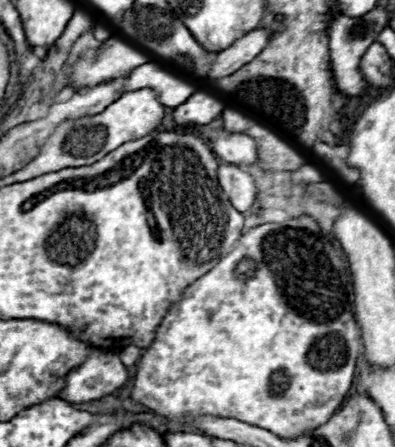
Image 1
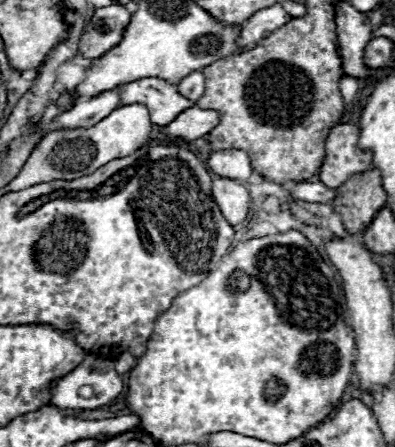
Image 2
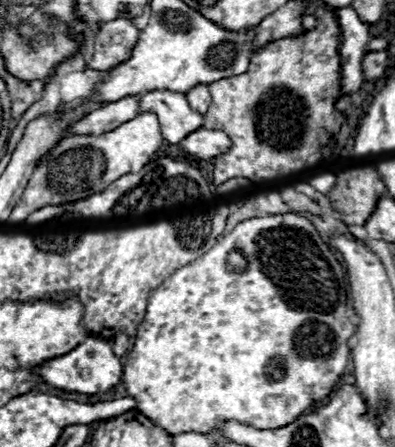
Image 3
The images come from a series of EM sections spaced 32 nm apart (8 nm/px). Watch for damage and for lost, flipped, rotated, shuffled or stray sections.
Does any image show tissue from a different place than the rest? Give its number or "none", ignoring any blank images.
none

